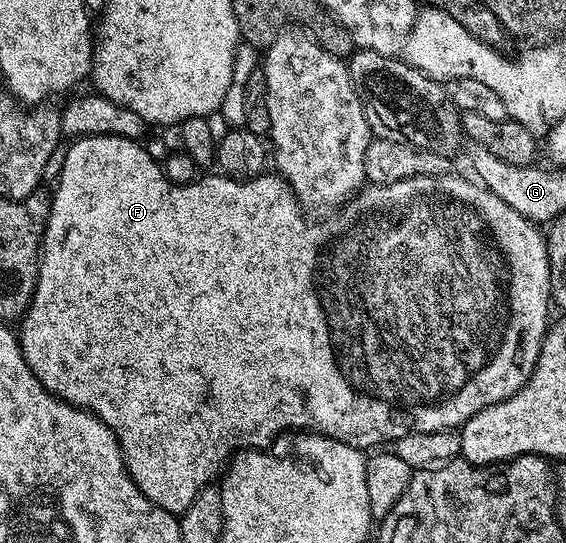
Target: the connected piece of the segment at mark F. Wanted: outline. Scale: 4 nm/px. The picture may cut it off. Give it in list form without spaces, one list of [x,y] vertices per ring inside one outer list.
[[[92,134],[90,136],[79,136],[67,150],[63,158],[63,167],[59,170],[59,183],[55,186],[55,195],[52,193],[49,198],[49,209],[47,211],[46,233],[49,240],[44,241],[41,246],[41,257],[39,260],[39,279],[35,285],[35,294],[31,298],[31,305],[28,306],[26,314],[23,315],[17,326],[17,337],[19,346],[23,350],[23,358],[29,364],[33,376],[45,389],[62,398],[71,406],[77,406],[80,410],[86,410],[100,418],[109,427],[119,441],[119,451],[123,454],[123,463],[127,474],[137,484],[137,488],[153,504],[165,508],[170,514],[176,516],[183,514],[189,504],[193,504],[193,496],[201,487],[208,485],[211,478],[224,469],[225,463],[240,448],[267,448],[271,441],[282,432],[283,426],[312,426],[312,431],[318,432],[324,438],[332,438],[338,442],[344,442],[350,446],[356,446],[358,450],[367,452],[378,442],[394,443],[396,438],[410,434],[411,432],[437,432],[438,430],[451,430],[462,427],[477,412],[481,412],[487,406],[497,404],[505,400],[503,395],[503,382],[509,382],[509,390],[513,392],[511,374],[517,376],[530,376],[537,364],[537,356],[541,350],[543,338],[549,329],[549,317],[547,318],[547,304],[549,306],[550,288],[550,264],[547,259],[547,244],[545,234],[536,223],[519,215],[517,211],[508,204],[498,199],[493,192],[486,189],[478,181],[470,182],[467,178],[458,178],[455,174],[442,174],[436,172],[429,176],[417,176],[406,178],[386,184],[371,184],[359,191],[354,198],[350,199],[338,211],[336,218],[323,222],[320,226],[310,226],[303,219],[301,203],[295,197],[286,180],[275,172],[262,172],[254,178],[240,180],[232,176],[220,176],[221,178],[204,178],[191,183],[179,185],[171,182],[164,173],[164,167],[150,158],[149,152],[136,139],[118,138],[112,134]]]

